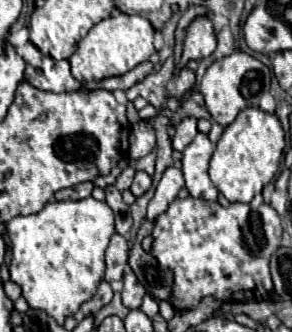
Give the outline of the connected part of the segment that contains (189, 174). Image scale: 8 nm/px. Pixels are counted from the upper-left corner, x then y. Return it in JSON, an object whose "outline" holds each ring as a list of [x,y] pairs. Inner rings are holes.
{"outline":[[[197,133],[197,137],[191,141],[191,145],[183,151],[183,175],[187,189],[193,197],[203,197],[207,201],[217,201],[217,187],[207,175],[209,159],[213,155],[213,143],[205,133]]]}

